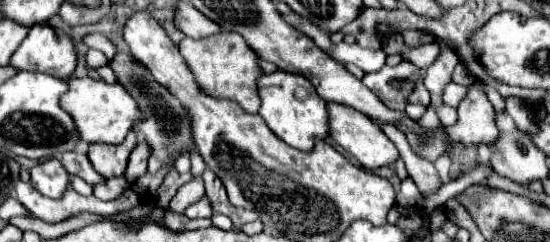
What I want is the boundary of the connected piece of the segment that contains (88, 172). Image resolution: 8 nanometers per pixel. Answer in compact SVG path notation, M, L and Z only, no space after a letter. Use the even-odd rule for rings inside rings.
M75 149L75 151L65 153L65 155L61 157L61 161L63 161L63 167L65 167L71 175L77 175L77 177L85 179L85 181L91 183L91 185L99 185L99 183L105 181L105 177L103 177L103 175L97 175L97 171L93 169L93 165L89 163L87 153L81 153L81 151Z

